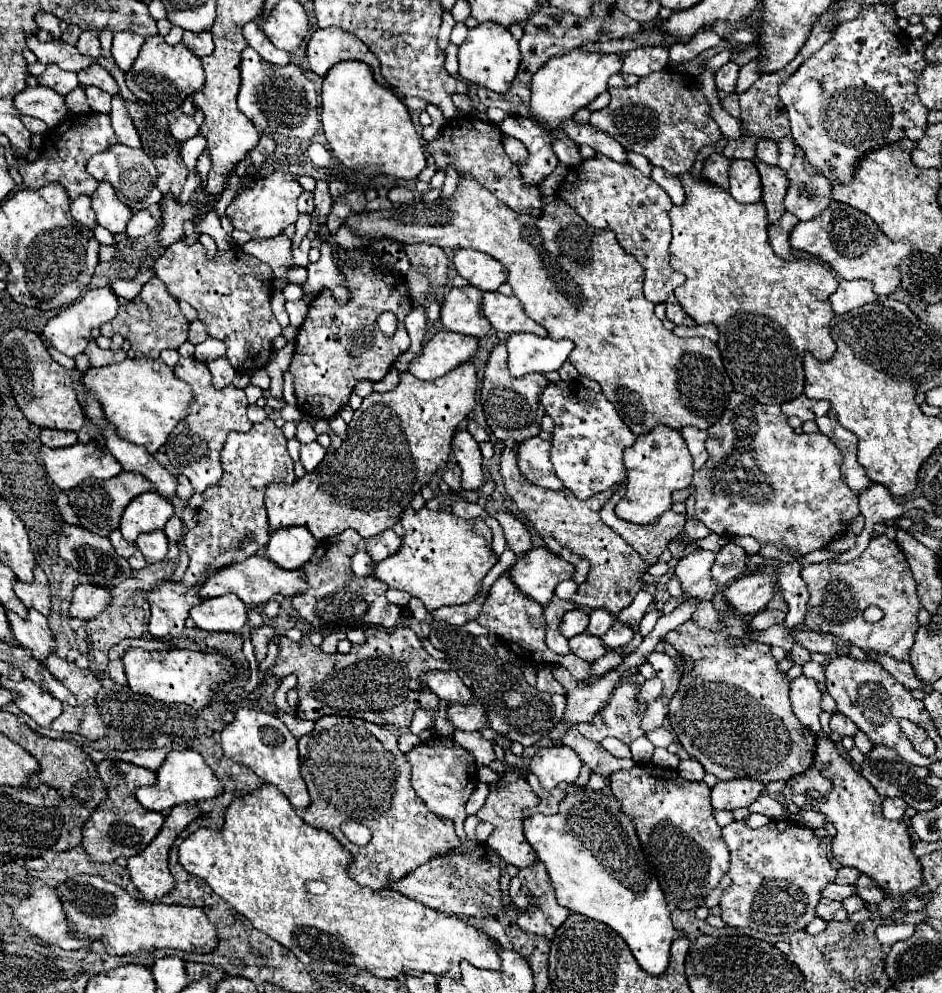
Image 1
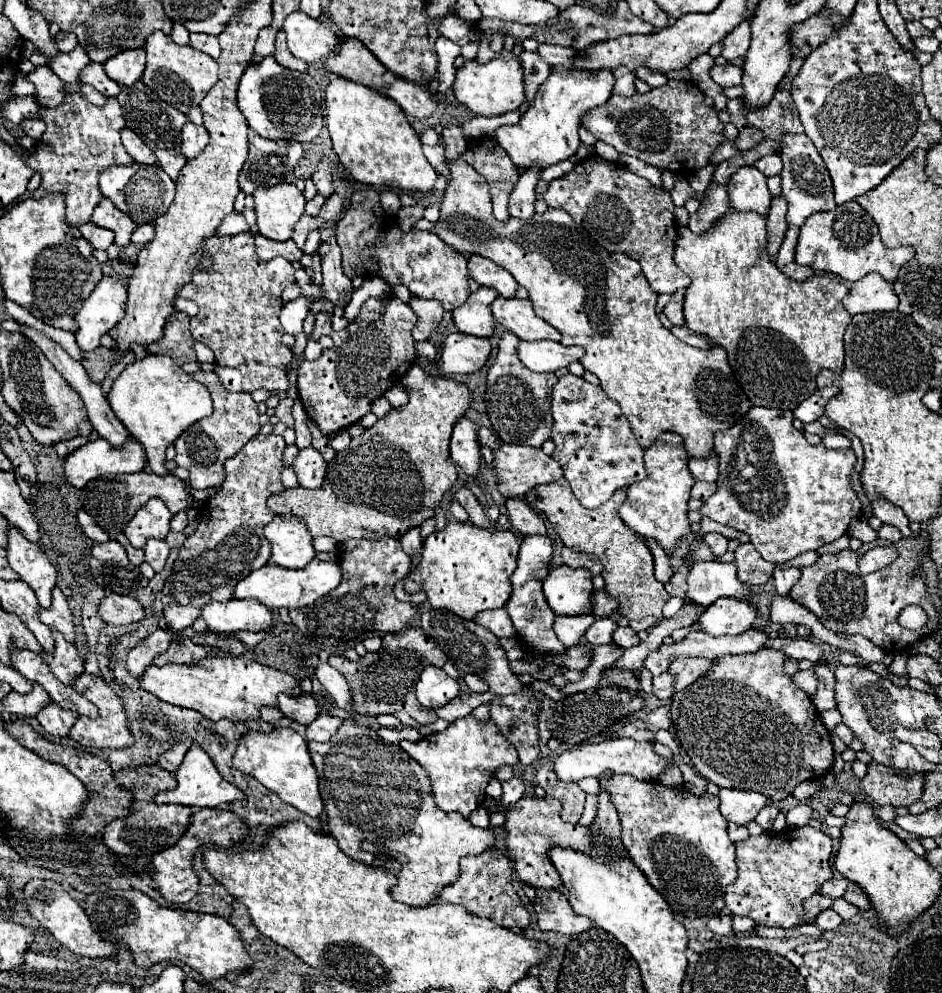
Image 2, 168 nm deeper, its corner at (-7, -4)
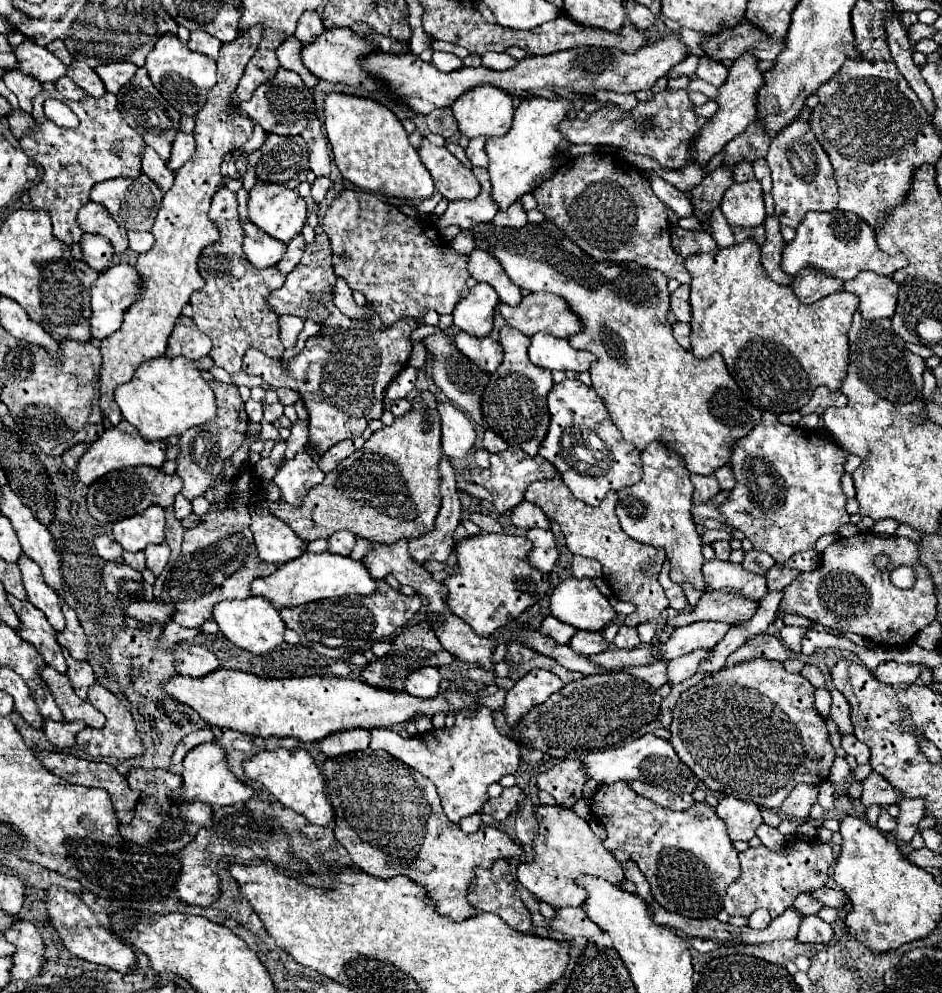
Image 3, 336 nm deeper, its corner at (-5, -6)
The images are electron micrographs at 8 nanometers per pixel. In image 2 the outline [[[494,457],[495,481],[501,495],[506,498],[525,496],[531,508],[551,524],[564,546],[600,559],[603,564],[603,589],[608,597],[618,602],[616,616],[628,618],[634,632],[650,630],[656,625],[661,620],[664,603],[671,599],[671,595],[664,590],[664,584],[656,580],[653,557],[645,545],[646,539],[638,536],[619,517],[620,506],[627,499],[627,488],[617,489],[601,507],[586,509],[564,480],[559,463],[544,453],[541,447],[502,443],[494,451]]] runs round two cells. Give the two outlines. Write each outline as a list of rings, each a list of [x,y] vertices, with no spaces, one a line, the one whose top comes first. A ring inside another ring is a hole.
[[[502,443],[494,451],[494,457],[495,481],[499,486],[501,495],[506,498],[526,496],[526,493],[529,493],[535,486],[554,483],[554,481],[563,479],[563,472],[559,463],[551,455],[544,453],[541,447]]]
[[[564,478],[550,484],[540,484],[526,493],[526,502],[535,512],[544,516],[551,524],[562,544],[579,553],[592,554],[603,564],[601,579],[608,597],[616,599],[616,616],[624,616],[630,621],[634,632],[650,630],[662,617],[664,603],[671,599],[664,590],[664,584],[656,580],[653,557],[645,545],[645,538],[638,536],[622,522],[618,511],[627,499],[627,488],[617,489],[601,507],[586,509],[572,493],[570,484]]]

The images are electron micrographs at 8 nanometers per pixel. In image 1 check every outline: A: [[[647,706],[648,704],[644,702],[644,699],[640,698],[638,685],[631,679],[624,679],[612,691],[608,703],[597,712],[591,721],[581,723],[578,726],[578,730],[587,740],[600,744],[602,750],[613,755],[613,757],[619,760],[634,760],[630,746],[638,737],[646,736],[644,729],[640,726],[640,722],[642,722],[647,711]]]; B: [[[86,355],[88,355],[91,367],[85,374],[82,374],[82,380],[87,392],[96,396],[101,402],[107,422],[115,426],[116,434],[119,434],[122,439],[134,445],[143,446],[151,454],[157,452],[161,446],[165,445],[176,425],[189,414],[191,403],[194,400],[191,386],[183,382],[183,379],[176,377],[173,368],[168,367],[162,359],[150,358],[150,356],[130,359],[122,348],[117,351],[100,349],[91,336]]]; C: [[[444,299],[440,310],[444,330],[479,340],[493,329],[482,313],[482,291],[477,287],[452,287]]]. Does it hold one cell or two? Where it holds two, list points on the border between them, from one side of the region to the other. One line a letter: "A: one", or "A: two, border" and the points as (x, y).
A: two, border (599, 743), (607, 736), (614, 736), (629, 746)
B: two, border (127, 358), (109, 363), (91, 367)
C: one

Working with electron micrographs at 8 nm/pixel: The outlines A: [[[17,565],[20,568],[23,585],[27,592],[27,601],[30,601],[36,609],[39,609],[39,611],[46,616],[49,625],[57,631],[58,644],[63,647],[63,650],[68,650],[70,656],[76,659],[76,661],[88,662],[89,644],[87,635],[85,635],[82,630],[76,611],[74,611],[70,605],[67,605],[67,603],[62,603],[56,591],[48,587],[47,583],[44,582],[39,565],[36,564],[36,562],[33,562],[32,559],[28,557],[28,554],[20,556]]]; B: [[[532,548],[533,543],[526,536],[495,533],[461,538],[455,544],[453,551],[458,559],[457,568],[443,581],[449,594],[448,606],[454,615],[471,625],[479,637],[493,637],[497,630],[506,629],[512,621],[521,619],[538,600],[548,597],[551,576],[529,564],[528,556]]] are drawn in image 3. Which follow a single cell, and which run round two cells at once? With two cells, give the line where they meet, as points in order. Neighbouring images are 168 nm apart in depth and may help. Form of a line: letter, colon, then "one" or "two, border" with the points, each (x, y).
A: two, border (62, 603), (60, 609), (65, 620), (65, 627), (57, 632)
B: one

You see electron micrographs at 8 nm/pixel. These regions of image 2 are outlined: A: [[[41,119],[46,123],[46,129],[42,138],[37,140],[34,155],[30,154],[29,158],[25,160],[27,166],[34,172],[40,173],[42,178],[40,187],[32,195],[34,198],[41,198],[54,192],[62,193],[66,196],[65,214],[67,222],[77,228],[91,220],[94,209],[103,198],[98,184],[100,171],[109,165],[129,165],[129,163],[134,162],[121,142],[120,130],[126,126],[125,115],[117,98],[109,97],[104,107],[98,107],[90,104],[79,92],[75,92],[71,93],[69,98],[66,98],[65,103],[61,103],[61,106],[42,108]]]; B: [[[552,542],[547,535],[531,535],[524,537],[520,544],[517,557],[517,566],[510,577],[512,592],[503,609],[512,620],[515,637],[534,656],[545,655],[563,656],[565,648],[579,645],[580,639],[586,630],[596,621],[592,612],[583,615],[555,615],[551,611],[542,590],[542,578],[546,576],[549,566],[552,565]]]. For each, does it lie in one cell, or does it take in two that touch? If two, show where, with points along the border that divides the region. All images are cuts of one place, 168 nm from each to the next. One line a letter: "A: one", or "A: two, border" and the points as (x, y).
A: one
B: two, border (556, 615), (552, 623), (552, 630), (565, 647)

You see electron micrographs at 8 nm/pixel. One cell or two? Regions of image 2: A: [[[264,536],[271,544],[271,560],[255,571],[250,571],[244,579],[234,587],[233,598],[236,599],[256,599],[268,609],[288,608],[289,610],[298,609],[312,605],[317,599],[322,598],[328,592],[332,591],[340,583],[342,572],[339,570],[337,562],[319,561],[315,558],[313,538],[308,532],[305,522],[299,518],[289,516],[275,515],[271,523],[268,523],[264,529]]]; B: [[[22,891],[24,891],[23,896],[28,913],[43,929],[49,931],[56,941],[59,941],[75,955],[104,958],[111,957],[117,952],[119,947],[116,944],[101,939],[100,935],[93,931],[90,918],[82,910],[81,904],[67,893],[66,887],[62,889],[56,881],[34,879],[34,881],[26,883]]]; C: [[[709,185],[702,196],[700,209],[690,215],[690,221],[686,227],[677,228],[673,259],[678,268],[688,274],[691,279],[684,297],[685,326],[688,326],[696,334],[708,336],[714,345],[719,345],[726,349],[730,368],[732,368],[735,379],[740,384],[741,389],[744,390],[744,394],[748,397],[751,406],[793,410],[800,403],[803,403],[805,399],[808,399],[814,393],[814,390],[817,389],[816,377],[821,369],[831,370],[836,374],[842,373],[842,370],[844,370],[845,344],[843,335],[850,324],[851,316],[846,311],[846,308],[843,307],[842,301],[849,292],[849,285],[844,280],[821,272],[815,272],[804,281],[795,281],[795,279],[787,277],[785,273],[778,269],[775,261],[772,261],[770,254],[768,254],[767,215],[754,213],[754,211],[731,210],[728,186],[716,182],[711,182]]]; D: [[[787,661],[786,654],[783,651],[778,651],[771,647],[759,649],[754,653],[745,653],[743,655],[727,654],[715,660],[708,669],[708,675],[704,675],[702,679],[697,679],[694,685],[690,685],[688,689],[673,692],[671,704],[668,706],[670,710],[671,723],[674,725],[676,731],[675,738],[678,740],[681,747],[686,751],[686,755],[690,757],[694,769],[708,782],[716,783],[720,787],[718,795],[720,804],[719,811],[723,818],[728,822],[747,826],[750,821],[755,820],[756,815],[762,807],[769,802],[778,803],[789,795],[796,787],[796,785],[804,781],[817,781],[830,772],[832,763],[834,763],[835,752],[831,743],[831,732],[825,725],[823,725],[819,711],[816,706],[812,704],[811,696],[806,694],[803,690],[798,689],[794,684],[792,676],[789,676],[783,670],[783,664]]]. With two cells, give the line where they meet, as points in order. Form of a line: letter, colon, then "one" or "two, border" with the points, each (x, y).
A: two, border (314, 558), (300, 569), (286, 568), (270, 561)
B: one
C: two, border (731, 211), (728, 211), (699, 233), (693, 232), (686, 226)
D: two, border (721, 788), (758, 790), (766, 796), (768, 802)

